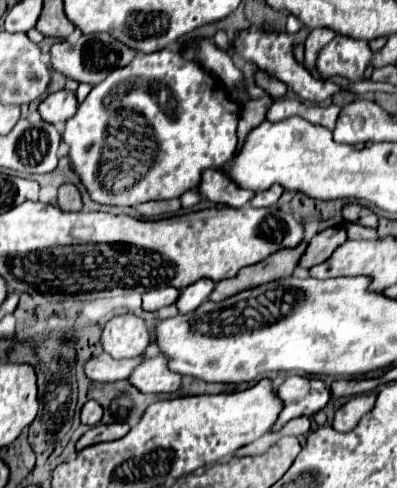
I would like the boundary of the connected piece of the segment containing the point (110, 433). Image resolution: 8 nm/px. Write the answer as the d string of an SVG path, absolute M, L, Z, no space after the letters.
M110 423L110 425L94 425L90 427L76 443L76 451L84 449L84 447L90 447L90 445L96 445L96 443L102 443L102 441L116 441L120 437L124 437L126 433L130 431L130 427L126 423Z

